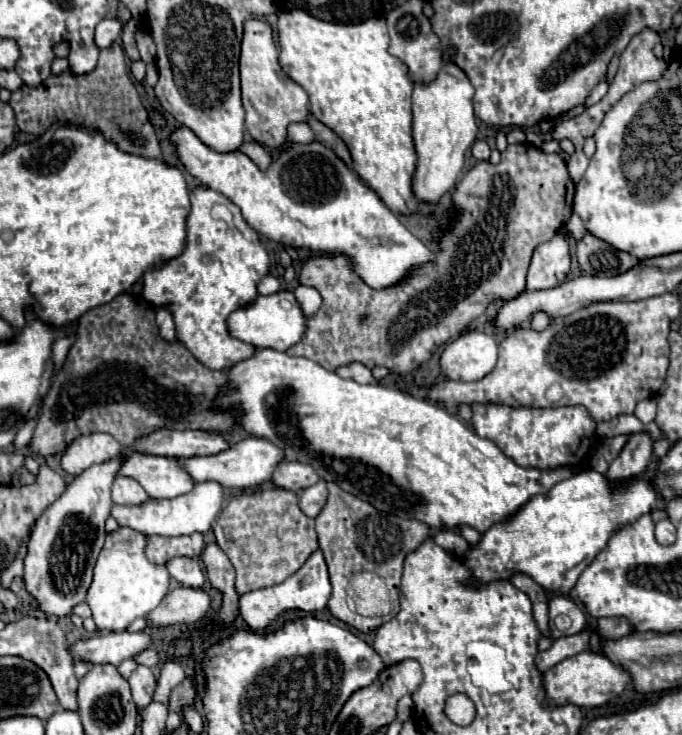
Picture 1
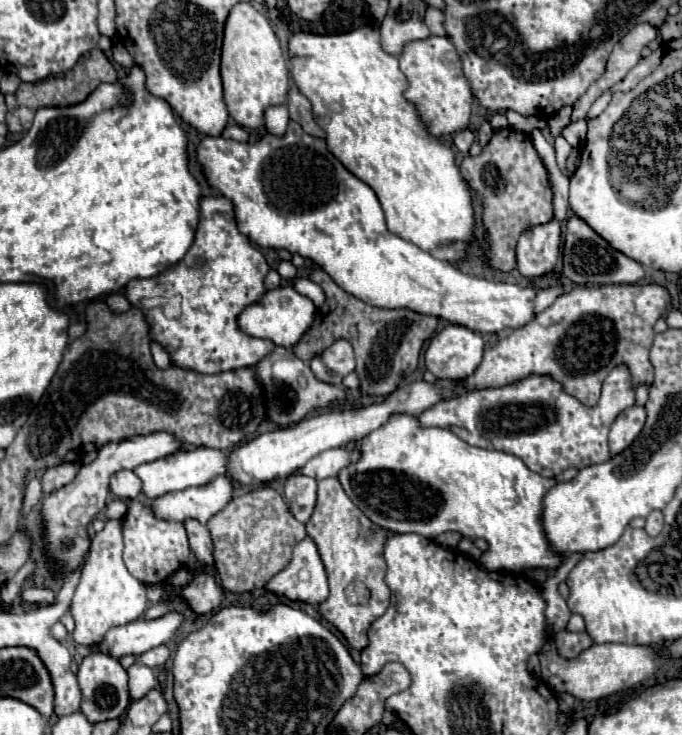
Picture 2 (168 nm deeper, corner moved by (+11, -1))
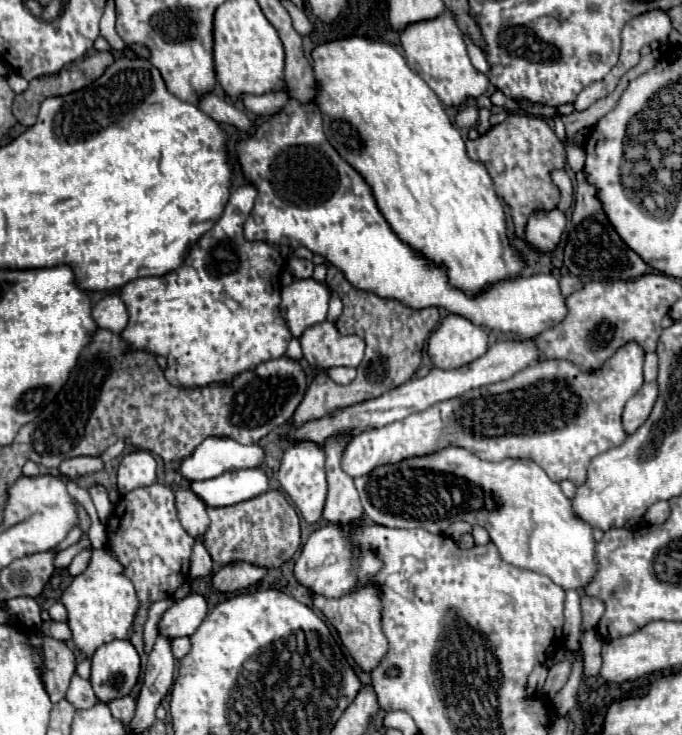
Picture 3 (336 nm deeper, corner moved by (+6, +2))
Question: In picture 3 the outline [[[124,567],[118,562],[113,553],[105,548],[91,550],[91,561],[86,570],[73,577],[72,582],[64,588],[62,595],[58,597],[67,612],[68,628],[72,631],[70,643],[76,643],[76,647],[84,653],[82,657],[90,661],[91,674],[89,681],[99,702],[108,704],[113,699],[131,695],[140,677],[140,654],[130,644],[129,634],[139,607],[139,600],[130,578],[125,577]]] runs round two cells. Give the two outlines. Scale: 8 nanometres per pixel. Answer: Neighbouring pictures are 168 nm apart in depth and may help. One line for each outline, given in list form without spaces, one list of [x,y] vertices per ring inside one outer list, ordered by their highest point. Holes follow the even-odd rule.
[[[105,548],[91,550],[91,561],[86,570],[73,577],[58,597],[67,612],[68,628],[72,631],[70,643],[84,653],[82,657],[91,660],[94,652],[102,644],[116,639],[129,638],[131,628],[139,607],[139,600],[130,578],[125,577],[124,567],[113,553]]]
[[[129,638],[122,640],[109,641],[109,643],[102,644],[94,652],[91,657],[91,674],[89,674],[89,681],[99,702],[108,704],[113,699],[131,695],[140,677],[140,654],[130,644]]]

